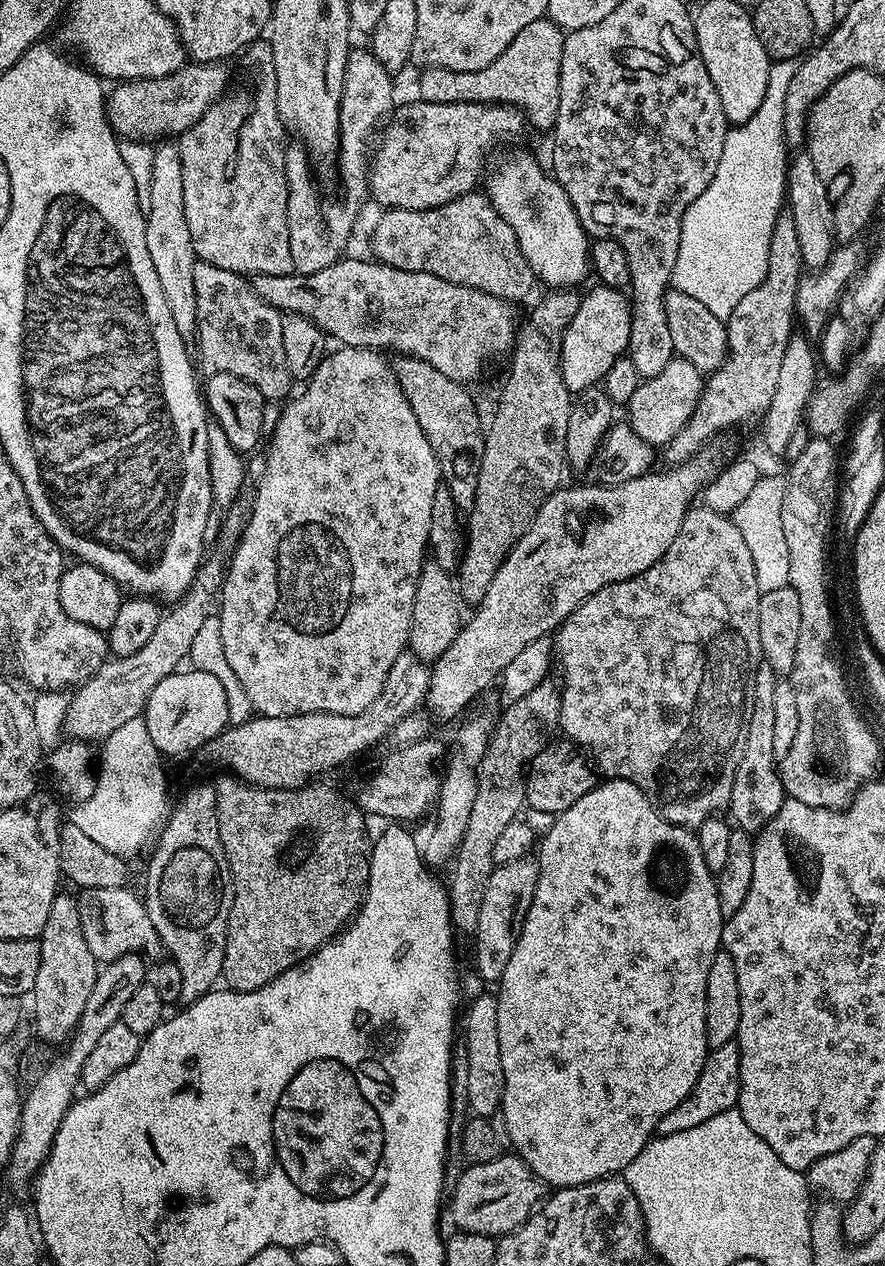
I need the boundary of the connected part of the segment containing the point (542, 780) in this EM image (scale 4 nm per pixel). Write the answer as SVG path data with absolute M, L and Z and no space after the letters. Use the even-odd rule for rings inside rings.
M556 738L547 744L528 765L524 798L529 809L532 807L536 812L559 814L570 810L570 806L574 806L574 802L578 802L578 798L582 798L582 794L596 787L597 783L598 772L593 761L571 740Z

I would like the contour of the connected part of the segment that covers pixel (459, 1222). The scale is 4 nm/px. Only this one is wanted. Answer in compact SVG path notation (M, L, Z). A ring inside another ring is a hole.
M501 1154L494 1158L494 1162L482 1162L481 1164L468 1164L465 1172L456 1180L456 1186L451 1187L450 1200L452 1196L452 1220L455 1227L462 1232L473 1232L483 1236L499 1238L507 1232L513 1232L520 1228L531 1218L533 1212L540 1207L546 1196L546 1185L538 1179L526 1166L526 1162L515 1154Z

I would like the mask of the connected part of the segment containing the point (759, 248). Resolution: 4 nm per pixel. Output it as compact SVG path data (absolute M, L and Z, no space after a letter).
M769 95L766 98L762 98L762 104L758 106L758 110L755 111L752 118L741 124L729 127L726 134L726 142L722 146L722 158L718 162L718 170L714 170L714 178L710 182L710 186L706 186L706 190L702 190L702 194L698 194L698 198L694 198L694 202L688 207L683 220L680 221L682 234L680 235L680 245L678 246L678 258L672 271L672 284L678 290L682 290L682 294L690 294L690 298L698 298L698 302L702 302L702 306L706 306L706 310L710 310L710 314L714 314L719 320L727 321L728 316L734 310L734 306L738 306L738 302L742 302L742 298L746 298L746 294L750 294L750 290L754 290L762 282L762 278L766 278L772 228L776 225L776 217L781 215L780 200L782 204L782 199L786 194L786 156L784 160L784 148L786 149L786 141L784 139L784 101L780 98L775 100Z

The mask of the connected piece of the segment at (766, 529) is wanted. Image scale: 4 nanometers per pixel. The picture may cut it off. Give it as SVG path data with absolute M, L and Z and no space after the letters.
M761 475L754 489L742 504L732 513L735 525L742 531L742 538L750 549L754 561L755 573L760 592L778 590L789 585L789 551L786 545L786 534L782 529L782 500L785 498L786 478Z

